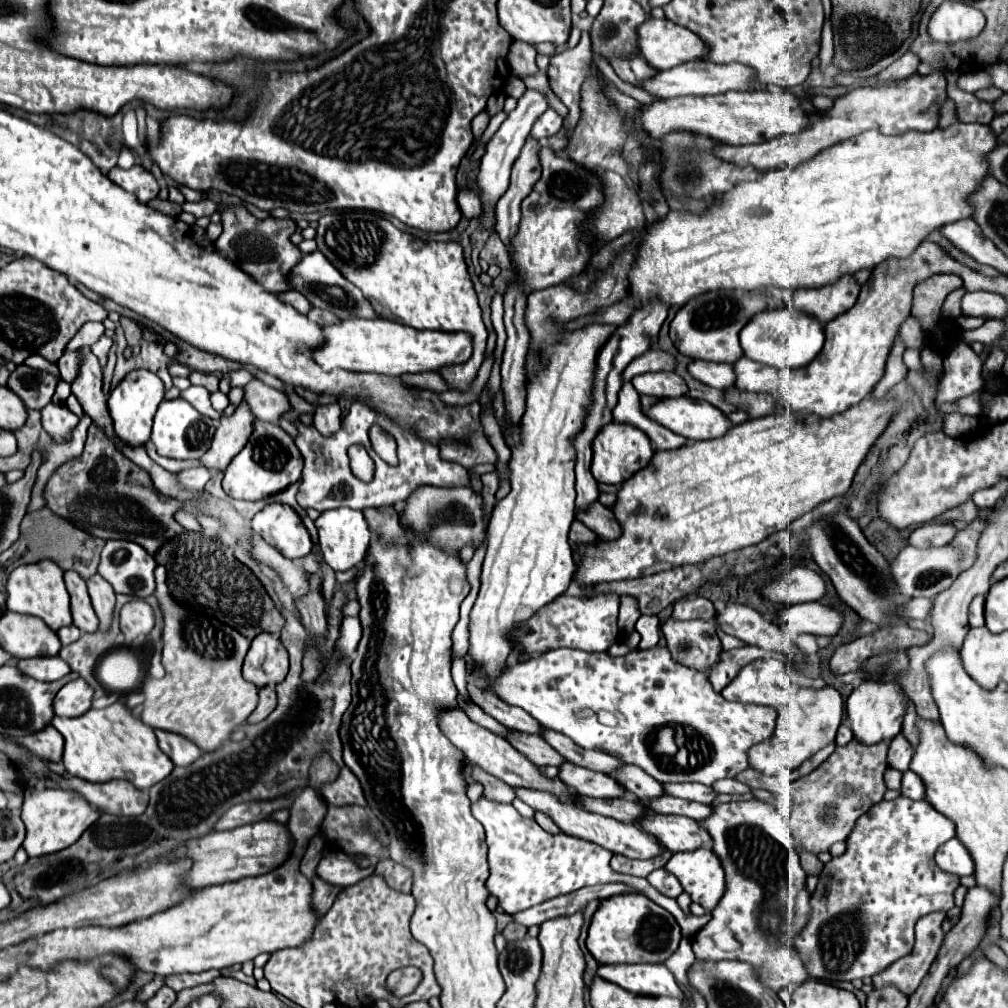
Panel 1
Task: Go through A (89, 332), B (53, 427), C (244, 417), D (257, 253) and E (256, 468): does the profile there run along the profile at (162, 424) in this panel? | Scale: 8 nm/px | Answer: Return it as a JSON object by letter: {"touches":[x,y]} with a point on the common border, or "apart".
{"A":"apart","B":"apart","C":{"touches":[210,442]},"D":"apart","E":"apart"}

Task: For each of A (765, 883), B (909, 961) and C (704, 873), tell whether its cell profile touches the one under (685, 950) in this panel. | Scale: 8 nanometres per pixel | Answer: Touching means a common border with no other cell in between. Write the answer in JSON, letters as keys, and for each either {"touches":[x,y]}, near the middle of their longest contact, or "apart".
{"A":{"touches":[692,950]},"B":"apart","C":"apart"}

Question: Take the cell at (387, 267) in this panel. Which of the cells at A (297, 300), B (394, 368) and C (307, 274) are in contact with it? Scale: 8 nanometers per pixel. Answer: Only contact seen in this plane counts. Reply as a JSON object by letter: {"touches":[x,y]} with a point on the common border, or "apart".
{"A":"apart","B":{"touches":[437,330]},"C":{"touches":[350,281]}}

